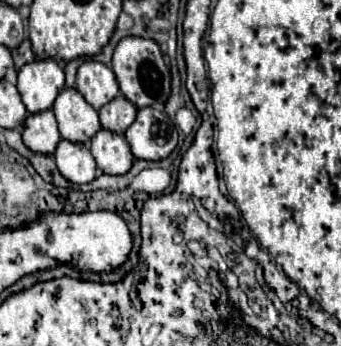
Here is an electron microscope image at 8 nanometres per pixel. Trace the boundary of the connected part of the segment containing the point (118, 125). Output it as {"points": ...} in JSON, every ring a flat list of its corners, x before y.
{"points":[[121,93,111,103,99,109,101,127,117,135,123,135,135,121,135,117,137,117,137,107,133,107]]}

